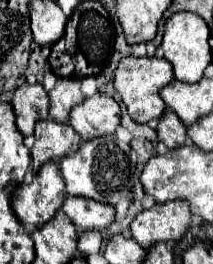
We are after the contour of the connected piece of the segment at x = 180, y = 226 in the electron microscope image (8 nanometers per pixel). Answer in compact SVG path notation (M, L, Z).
M171 200L141 210L131 222L131 234L141 248L147 248L155 242L179 240L187 232L189 222L191 212L187 200Z

